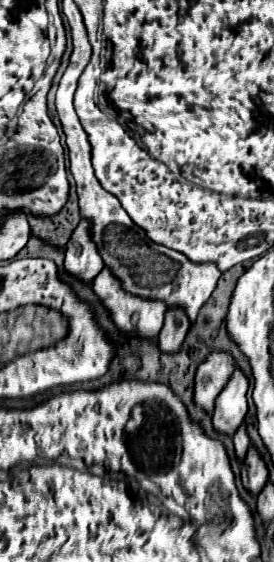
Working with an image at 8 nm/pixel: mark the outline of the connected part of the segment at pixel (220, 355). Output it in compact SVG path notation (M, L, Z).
M212 352L208 360L196 368L192 402L206 410L208 414L212 414L214 400L228 384L232 372L234 372L232 358L226 352Z

